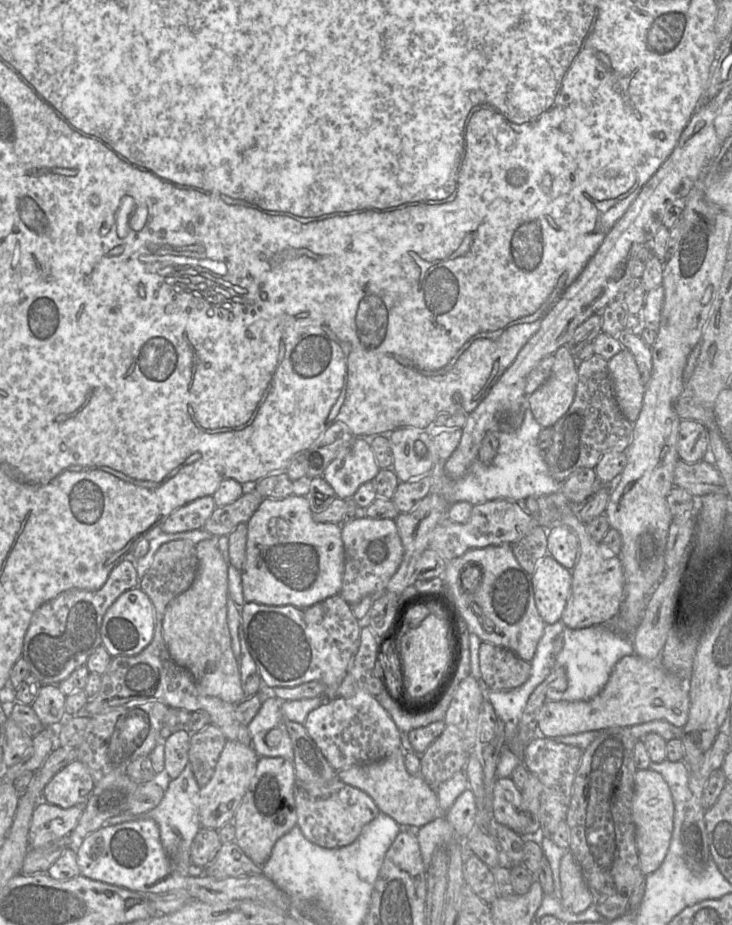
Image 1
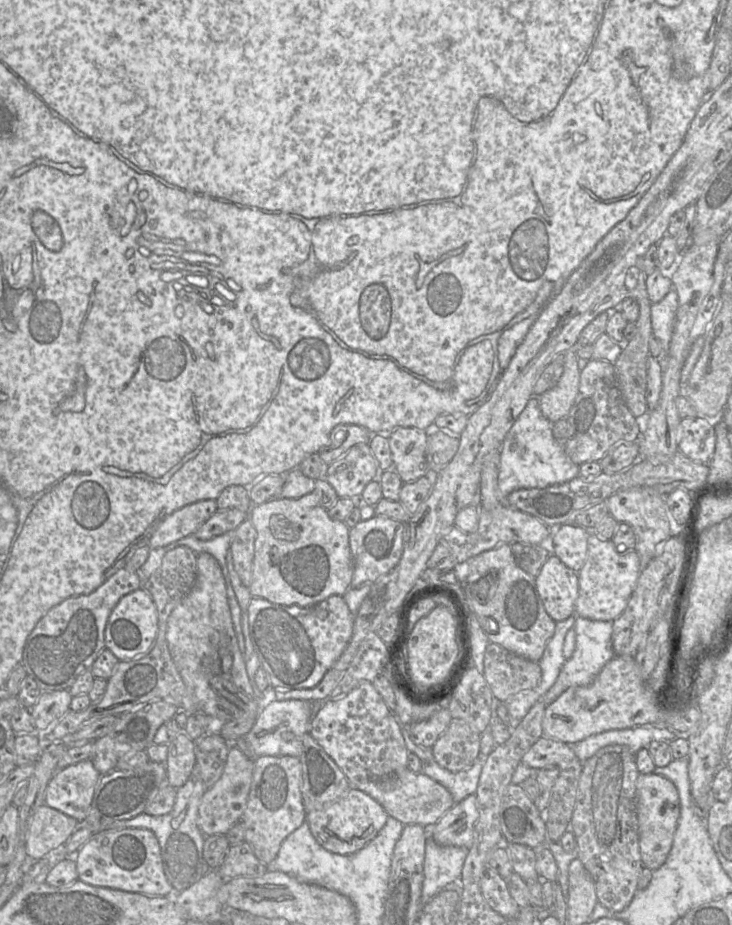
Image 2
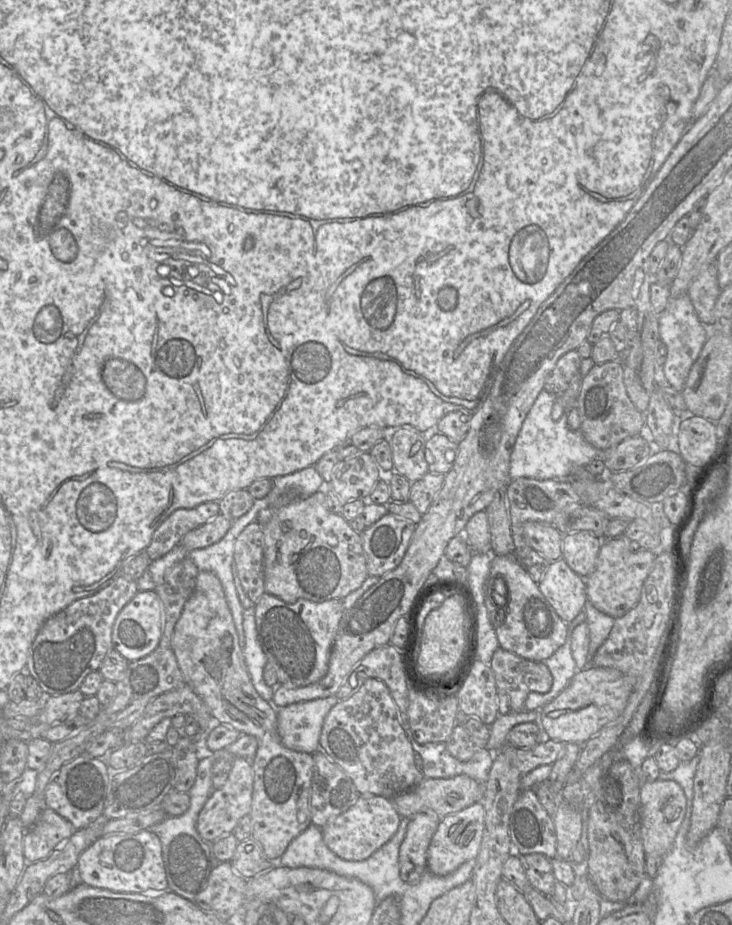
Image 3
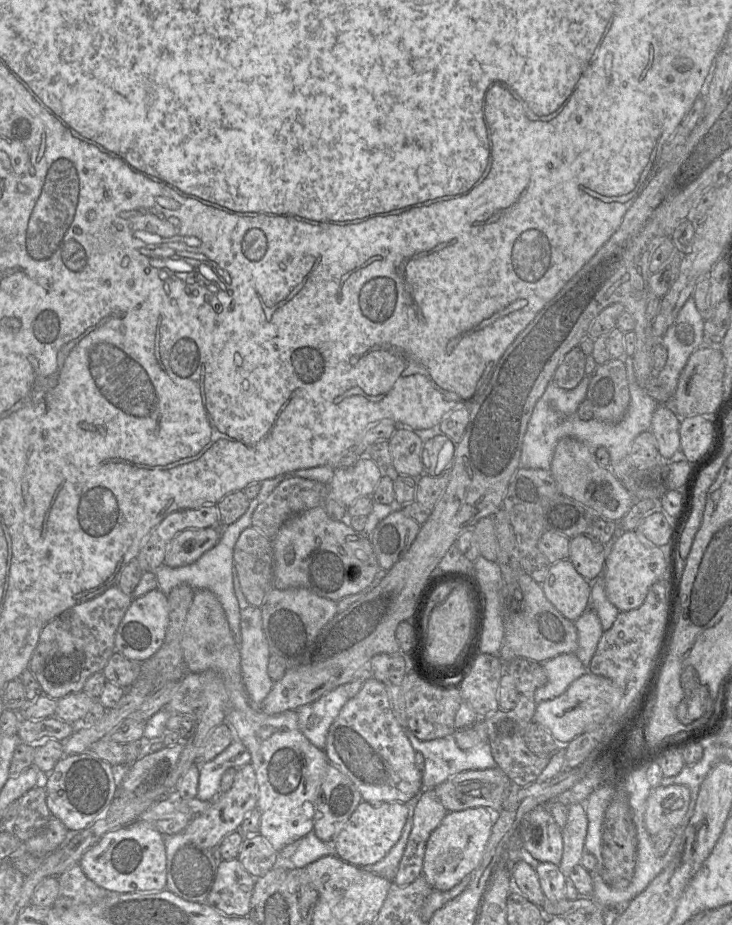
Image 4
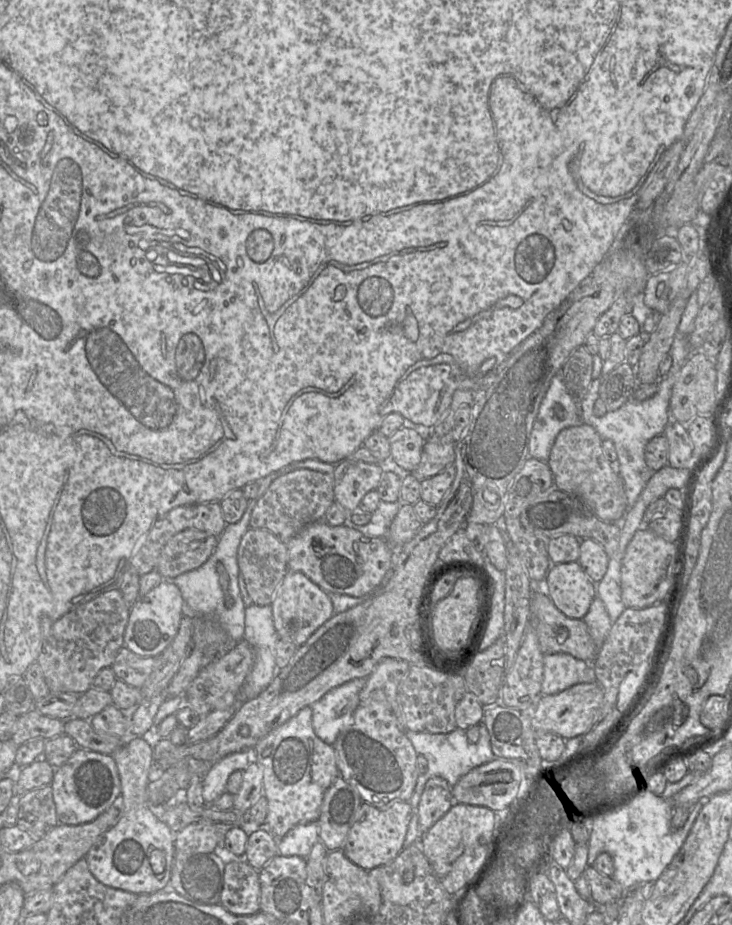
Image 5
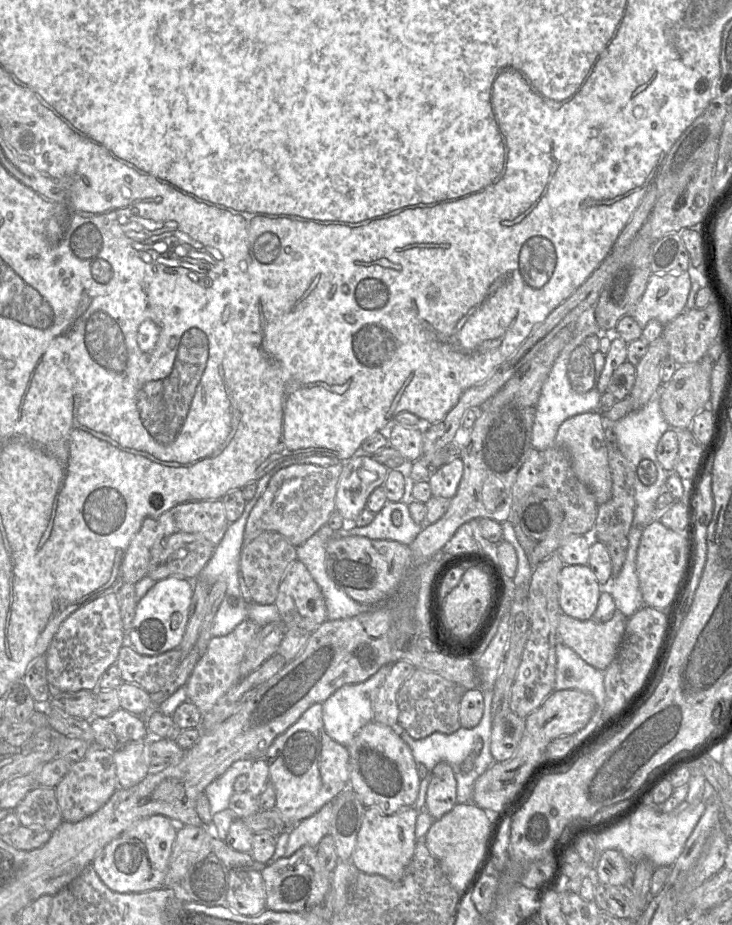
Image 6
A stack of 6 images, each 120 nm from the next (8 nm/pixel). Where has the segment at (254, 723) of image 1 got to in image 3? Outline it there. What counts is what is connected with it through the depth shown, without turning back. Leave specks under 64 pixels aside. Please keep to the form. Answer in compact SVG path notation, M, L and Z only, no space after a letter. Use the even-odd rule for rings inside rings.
M333 695L276 708L277 728L278 725L286 724L289 735L297 737L300 748L313 754L320 748L319 739L324 719L338 701Z

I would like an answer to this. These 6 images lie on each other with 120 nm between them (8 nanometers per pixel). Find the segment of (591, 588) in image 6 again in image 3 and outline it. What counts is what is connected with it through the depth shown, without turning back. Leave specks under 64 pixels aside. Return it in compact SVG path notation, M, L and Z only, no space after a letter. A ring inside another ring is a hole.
M564 558L550 562L538 587L567 624L584 609L587 601L586 581L568 566Z

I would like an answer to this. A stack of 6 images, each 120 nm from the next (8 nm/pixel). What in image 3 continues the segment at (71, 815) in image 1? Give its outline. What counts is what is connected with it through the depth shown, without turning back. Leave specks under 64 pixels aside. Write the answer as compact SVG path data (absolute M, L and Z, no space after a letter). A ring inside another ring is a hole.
M46 807L36 823L24 832L23 855L31 862L46 858L76 830L70 821Z

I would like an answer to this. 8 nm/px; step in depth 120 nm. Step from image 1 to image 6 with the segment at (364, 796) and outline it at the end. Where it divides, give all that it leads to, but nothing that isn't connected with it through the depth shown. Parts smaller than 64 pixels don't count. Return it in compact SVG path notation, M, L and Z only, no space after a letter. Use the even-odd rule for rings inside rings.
M377 807L366 808L350 862L358 872L380 875L392 882L401 881L412 860L417 839L415 837L418 811L414 807L384 815Z

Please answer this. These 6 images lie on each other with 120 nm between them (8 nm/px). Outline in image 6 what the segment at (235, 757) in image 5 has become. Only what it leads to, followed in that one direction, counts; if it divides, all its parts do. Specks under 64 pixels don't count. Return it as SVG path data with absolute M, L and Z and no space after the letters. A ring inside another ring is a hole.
M244 759L234 762L224 774L206 787L204 793L213 816L229 808L230 798L235 792L235 780L240 775L247 775L254 761L256 760Z

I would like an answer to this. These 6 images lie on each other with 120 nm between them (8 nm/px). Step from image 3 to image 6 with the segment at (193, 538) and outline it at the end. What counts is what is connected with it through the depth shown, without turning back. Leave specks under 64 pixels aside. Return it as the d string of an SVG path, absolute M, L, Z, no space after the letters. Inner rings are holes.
M178 532L152 546L146 576L154 581L168 577L197 579L210 560L215 546L199 534Z

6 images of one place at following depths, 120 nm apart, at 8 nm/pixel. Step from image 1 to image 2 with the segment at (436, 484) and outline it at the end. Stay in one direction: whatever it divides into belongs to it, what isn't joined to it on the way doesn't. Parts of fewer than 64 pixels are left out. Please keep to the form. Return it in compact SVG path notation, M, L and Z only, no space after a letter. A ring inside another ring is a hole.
M532 396L506 434L500 449L498 487L505 499L518 489L546 488L579 476L579 465L568 458L563 445L553 436L553 424L541 413L537 396Z

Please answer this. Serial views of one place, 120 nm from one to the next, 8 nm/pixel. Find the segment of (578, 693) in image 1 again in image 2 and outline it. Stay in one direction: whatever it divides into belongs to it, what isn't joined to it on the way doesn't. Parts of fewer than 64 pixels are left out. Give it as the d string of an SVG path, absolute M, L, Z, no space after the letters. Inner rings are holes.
M578 616L573 629L576 633L576 645L572 656L566 659L555 683L540 698L549 705L571 686L589 685L615 653L612 648L613 621L591 620Z

